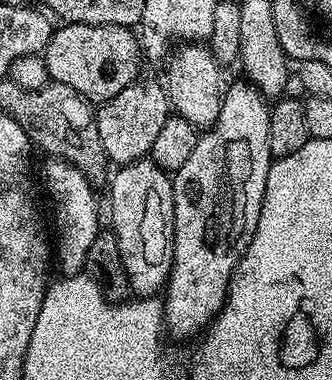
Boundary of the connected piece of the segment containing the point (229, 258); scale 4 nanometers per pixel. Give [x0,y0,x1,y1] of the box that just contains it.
[163,82,274,336]

